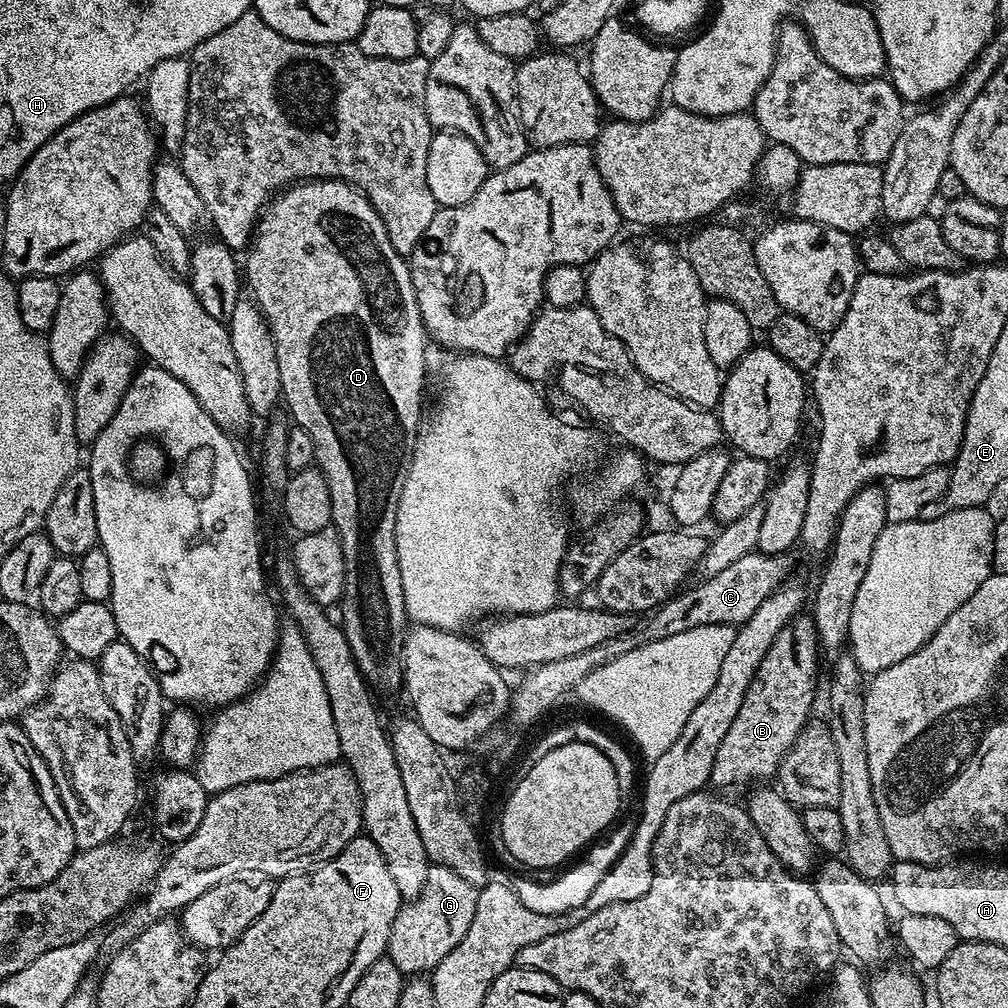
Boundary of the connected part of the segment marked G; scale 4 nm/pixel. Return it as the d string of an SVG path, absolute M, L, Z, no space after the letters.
M432 864L426 874L426 886L422 886L418 898L401 903L390 926L386 959L394 962L408 978L431 973L465 938L475 918L477 891L477 885L458 878L458 874L446 866Z

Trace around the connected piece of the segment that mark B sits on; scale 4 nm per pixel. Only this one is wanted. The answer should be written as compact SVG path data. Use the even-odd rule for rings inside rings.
M801 614L788 621L788 627L781 630L778 638L774 638L770 650L766 650L766 656L762 658L746 690L746 696L742 698L742 707L738 714L734 714L734 722L730 722L726 738L722 738L722 746L718 746L710 781L713 789L724 790L720 788L764 782L767 781L764 780L767 776L775 777L779 773L782 758L792 748L792 743L796 741L804 725L809 723L811 716L808 715L812 712L812 699L816 696L816 671L820 668L820 660L822 661L822 649L811 615Z

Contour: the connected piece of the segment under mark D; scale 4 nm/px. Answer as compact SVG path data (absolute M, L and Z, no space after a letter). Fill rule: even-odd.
M306 180L297 182L273 195L260 214L250 241L250 247L242 260L242 276L251 299L255 300L264 320L268 323L268 332L278 354L278 374L282 374L282 400L292 411L291 419L295 427L306 430L314 442L314 464L326 478L326 486L330 490L330 506L332 507L331 527L335 528L344 559L344 595L338 605L339 623L346 634L346 642L350 642L350 654L354 654L354 662L364 675L364 682L373 693L388 692L392 684L399 685L404 675L404 665L400 652L404 649L406 635L406 613L404 595L402 594L402 574L398 570L398 550L396 549L396 515L398 514L398 498L402 494L402 486L406 482L408 462L410 459L410 436L408 428L412 428L420 420L420 403L424 400L424 340L426 333L424 323L418 310L418 302L412 285L412 270L409 261L390 246L390 238L386 234L386 226L382 218L374 210L374 206L352 184L345 180Z

